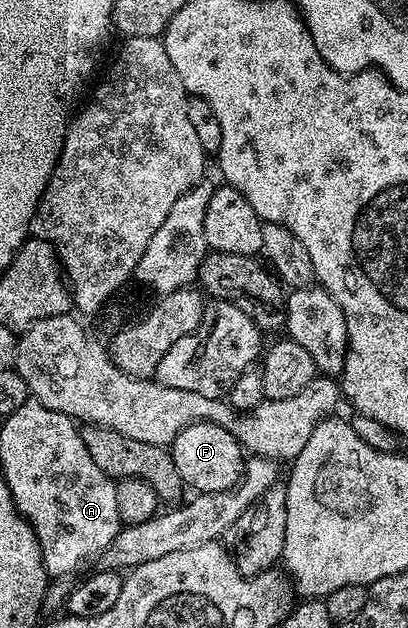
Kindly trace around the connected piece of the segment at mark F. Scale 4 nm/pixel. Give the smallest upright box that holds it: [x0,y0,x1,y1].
[169,420,245,492]

